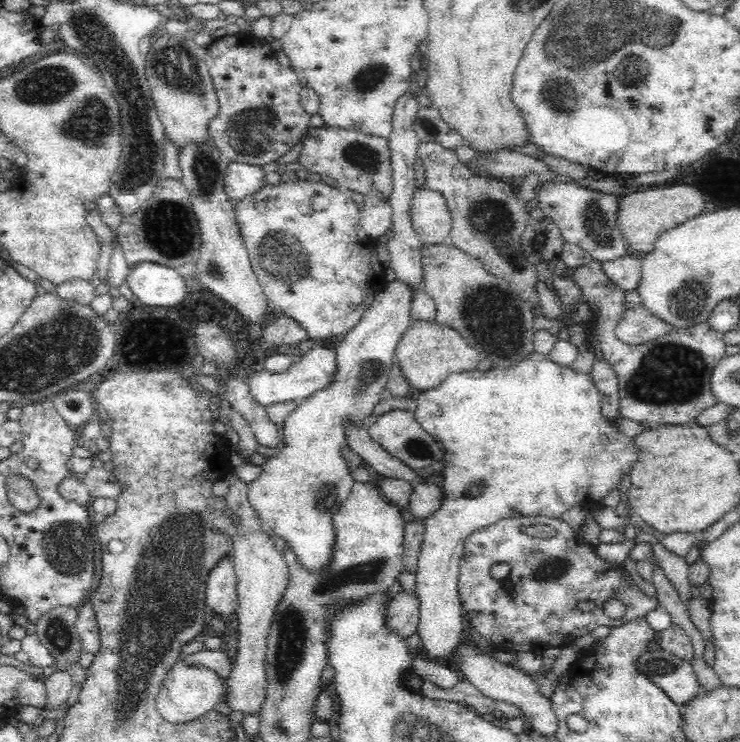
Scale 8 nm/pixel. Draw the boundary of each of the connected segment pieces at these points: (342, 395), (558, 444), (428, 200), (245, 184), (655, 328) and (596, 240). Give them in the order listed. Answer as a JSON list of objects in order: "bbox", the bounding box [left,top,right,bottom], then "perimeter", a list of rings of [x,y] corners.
[{"bbox":[248,280,412,572],"perimeter":[[[400,280],[390,281],[384,285],[381,292],[375,296],[372,306],[362,315],[360,322],[335,343],[334,358],[337,366],[332,384],[316,390],[312,397],[299,402],[298,408],[292,410],[281,429],[280,450],[267,460],[263,465],[262,474],[249,485],[248,501],[260,519],[260,526],[274,533],[280,541],[286,542],[307,572],[317,572],[332,560],[335,544],[333,514],[338,512],[338,508],[348,498],[355,484],[342,454],[345,447],[350,450],[346,428],[350,424],[368,428],[376,405],[384,399],[398,340],[412,324],[410,314],[412,301],[412,287]]]},{"bbox":[414,351,638,664],"perimeter":[[[533,351],[524,361],[520,360],[520,362],[516,362],[508,368],[492,364],[486,371],[474,369],[468,372],[448,374],[440,385],[433,389],[415,393],[414,396],[418,402],[418,408],[414,412],[415,418],[426,433],[430,434],[439,445],[444,446],[441,450],[443,452],[442,461],[445,463],[444,469],[436,477],[440,489],[442,489],[442,502],[440,508],[432,516],[422,520],[424,539],[417,562],[417,570],[415,571],[420,611],[419,623],[417,624],[417,635],[421,642],[419,655],[424,656],[424,659],[447,664],[448,657],[451,655],[454,646],[457,645],[458,638],[461,638],[467,630],[457,591],[459,566],[466,540],[475,531],[483,530],[484,527],[489,527],[491,523],[498,522],[499,519],[546,516],[546,518],[558,518],[560,520],[564,512],[575,506],[586,507],[589,510],[598,508],[600,504],[604,504],[604,499],[610,491],[618,490],[625,475],[630,477],[631,468],[636,464],[634,458],[638,458],[638,450],[634,450],[634,442],[632,442],[634,438],[622,435],[615,420],[602,415],[602,396],[593,381],[593,377],[590,376],[590,372],[578,372],[572,365],[560,366],[556,362],[552,362],[548,355],[536,351]]]},{"bbox":[410,190,452,245],"perimeter":[[[437,190],[415,191],[410,216],[421,244],[439,245],[449,242],[452,219],[445,199]]]},{"bbox":[223,163,265,202],"perimeter":[[[230,163],[223,176],[224,192],[233,202],[260,190],[265,183],[264,171],[259,165]]]},{"bbox":[614,305,671,345],"perimeter":[[[638,305],[624,311],[614,328],[614,334],[627,345],[641,345],[652,338],[664,336],[671,329],[670,324],[650,315],[646,307]]]},{"bbox":[536,184,629,261],"perimeter":[[[546,184],[536,190],[536,198],[545,216],[551,218],[559,226],[565,242],[578,245],[596,261],[611,261],[629,253],[626,239],[618,228],[619,197],[617,195],[612,196],[612,193],[580,188],[576,184],[554,184],[554,186]]]}]

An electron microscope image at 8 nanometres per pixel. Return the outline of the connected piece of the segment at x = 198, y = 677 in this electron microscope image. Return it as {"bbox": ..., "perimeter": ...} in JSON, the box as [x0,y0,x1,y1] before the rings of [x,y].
{"bbox":[157,660,224,725],"perimeter":[[[179,660],[170,669],[157,694],[157,709],[168,722],[183,725],[210,712],[224,698],[224,680],[214,671]]]}

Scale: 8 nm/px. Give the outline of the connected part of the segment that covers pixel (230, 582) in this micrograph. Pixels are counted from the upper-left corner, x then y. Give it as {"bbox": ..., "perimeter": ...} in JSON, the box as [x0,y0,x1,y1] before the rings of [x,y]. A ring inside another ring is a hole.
{"bbox":[205,554,237,616],"perimeter":[[[231,554],[223,557],[210,570],[205,585],[205,603],[216,616],[234,612],[237,606],[237,576]]]}

